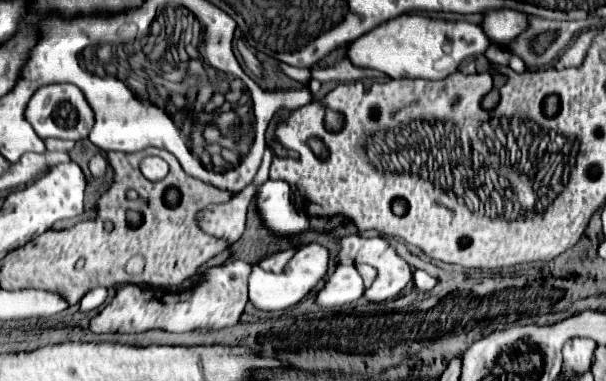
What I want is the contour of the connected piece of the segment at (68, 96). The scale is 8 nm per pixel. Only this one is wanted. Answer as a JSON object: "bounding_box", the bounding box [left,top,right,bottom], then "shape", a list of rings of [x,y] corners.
{"bounding_box":[25,84,93,140],"shape":[[[49,84],[39,88],[27,104],[25,118],[43,140],[49,136],[63,140],[81,140],[87,138],[89,130],[93,128],[93,110],[87,104],[83,92],[73,84]]]}

